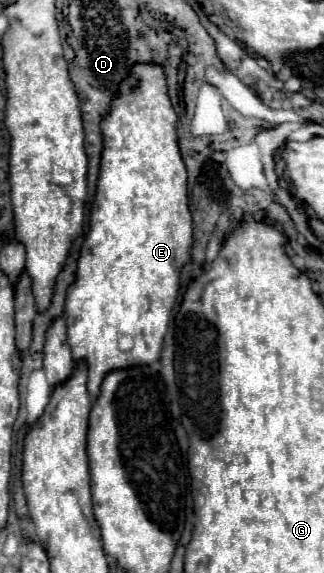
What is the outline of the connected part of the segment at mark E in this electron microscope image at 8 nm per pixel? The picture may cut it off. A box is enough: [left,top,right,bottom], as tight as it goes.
[65,63,193,399]

